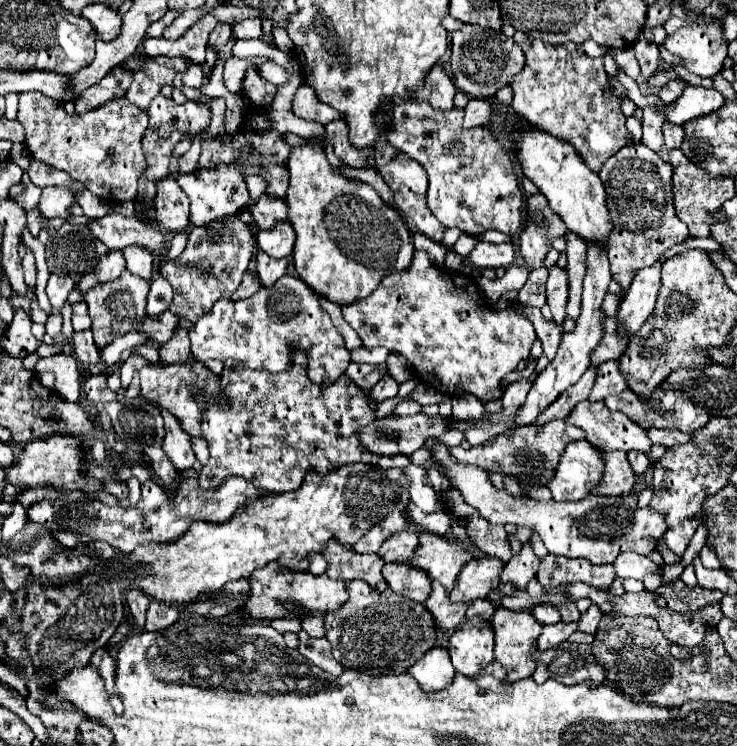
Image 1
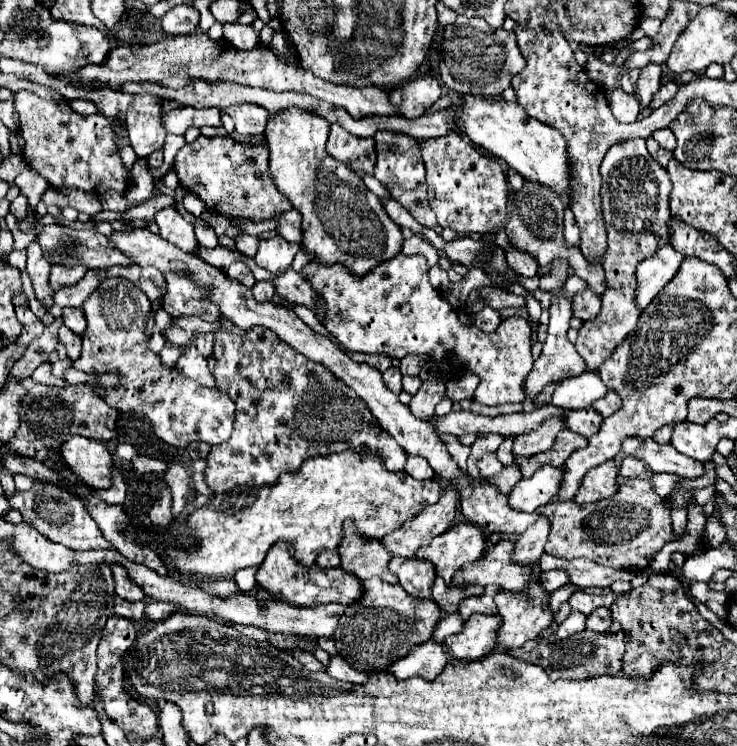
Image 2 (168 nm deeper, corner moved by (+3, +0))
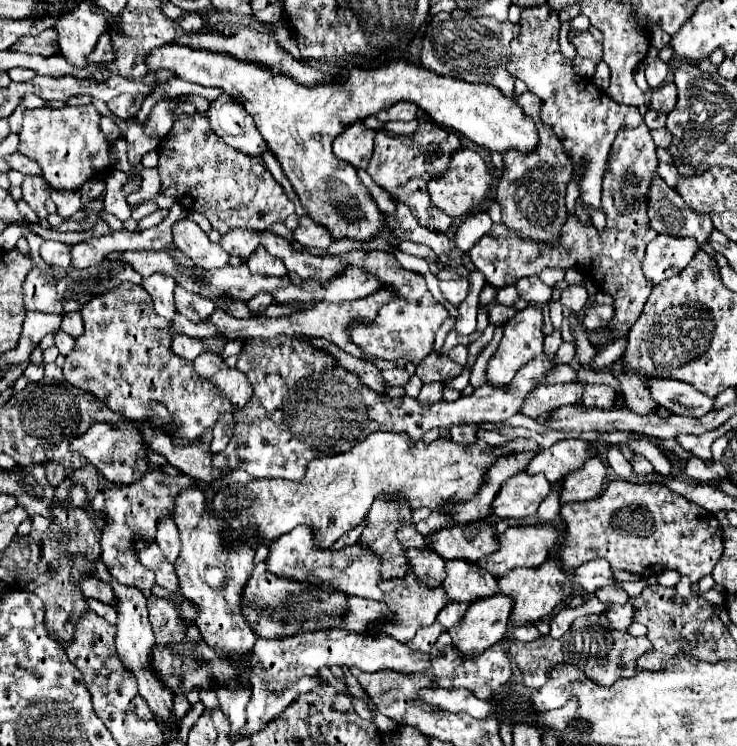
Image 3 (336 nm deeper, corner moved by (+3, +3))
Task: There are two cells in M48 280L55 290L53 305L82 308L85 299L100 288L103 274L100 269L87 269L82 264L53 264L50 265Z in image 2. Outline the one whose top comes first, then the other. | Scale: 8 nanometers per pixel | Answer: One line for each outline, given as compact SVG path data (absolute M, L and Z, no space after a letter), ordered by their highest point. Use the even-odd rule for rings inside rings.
M82 264L74 265L50 265L50 276L48 278L53 290L57 291L60 288L66 288L80 282L81 278L86 276L88 271Z
M88 269L86 276L81 278L80 282L55 291L53 305L55 304L55 306L60 306L61 308L82 308L85 299L87 299L89 295L93 295L93 292L95 292L97 288L100 288L102 283L102 270Z

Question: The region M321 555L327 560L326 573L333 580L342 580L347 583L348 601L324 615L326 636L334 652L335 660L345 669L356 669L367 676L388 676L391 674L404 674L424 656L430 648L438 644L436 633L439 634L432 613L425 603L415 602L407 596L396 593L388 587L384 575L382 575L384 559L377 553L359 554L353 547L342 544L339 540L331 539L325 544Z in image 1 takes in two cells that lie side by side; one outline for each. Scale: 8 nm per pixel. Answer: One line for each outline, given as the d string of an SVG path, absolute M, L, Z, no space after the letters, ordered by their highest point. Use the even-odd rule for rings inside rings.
M331 539L325 544L321 555L327 560L326 573L333 580L350 582L364 580L372 588L384 591L388 587L382 575L384 559L377 553L359 554L353 547L342 544L339 540Z
M364 580L347 582L348 601L324 615L326 636L334 652L335 660L345 669L356 669L367 676L388 676L391 674L404 674L424 656L430 648L438 644L436 633L439 634L432 613L425 603L415 602L407 596L396 593L391 587L384 591L375 590Z

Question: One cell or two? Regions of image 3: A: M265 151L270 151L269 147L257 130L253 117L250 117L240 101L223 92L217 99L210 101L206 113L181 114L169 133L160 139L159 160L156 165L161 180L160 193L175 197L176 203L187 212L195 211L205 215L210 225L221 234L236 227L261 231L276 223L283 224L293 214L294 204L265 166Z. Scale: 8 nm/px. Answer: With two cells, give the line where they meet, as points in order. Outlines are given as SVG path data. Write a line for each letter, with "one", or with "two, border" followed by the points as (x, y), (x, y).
A: two, border (206, 113), (210, 128), (229, 145), (247, 154), (262, 158)

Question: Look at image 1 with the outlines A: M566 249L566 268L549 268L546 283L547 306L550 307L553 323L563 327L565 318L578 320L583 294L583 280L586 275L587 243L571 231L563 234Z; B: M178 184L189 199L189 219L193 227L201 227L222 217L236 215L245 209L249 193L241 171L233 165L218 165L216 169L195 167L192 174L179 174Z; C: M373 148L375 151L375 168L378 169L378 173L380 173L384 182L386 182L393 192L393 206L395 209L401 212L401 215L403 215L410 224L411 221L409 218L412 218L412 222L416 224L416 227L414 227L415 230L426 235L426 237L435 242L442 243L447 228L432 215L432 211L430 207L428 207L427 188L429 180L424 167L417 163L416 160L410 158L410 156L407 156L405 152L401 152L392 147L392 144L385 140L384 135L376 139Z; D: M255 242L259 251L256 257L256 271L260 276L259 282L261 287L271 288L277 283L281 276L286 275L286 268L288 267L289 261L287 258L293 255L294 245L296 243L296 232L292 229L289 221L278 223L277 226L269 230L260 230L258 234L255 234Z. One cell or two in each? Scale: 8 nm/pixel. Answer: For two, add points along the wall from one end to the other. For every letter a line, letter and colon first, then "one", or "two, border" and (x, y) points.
A: two, border (565, 269), (568, 282), (568, 297), (565, 309), (567, 317)
B: one
C: one
D: two, border (259, 251), (261, 250), (273, 258), (286, 259)

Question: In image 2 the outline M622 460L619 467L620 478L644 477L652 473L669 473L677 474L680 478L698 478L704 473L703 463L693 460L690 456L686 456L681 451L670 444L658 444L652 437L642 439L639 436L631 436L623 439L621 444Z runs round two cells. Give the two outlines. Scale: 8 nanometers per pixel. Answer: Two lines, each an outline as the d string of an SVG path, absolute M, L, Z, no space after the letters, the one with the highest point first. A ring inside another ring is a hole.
M631 436L623 439L620 450L621 456L633 456L634 458L639 458L645 465L647 472L652 473L669 473L677 474L680 478L698 478L704 473L703 463L698 460L693 460L690 456L686 456L681 451L670 444L658 444L656 440L652 437L642 439L639 436Z
M621 456L622 460L619 467L620 478L633 478L647 476L646 465L633 456Z

